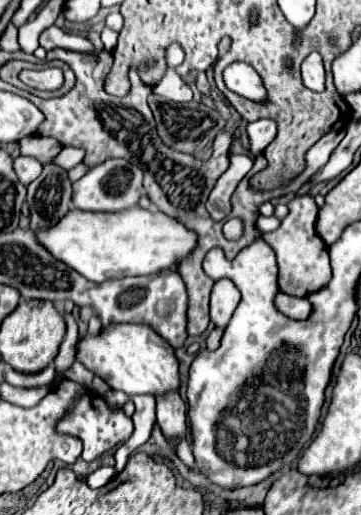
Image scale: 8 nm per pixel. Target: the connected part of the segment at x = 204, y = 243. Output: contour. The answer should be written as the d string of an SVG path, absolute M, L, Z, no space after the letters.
M52 49L48 51L48 59L62 59L66 61L74 75L76 75L76 85L62 97L58 99L40 99L34 95L24 95L26 99L30 99L32 103L36 103L42 113L46 115L46 121L40 125L38 135L46 135L46 137L54 137L58 139L64 147L82 147L86 151L84 163L88 167L100 165L102 161L110 159L110 157L122 157L134 165L138 165L144 171L144 189L148 191L152 203L166 215L176 217L178 221L182 221L188 229L198 233L198 247L192 253L192 257L188 257L186 261L182 261L178 265L178 271L188 287L188 295L190 295L190 305L188 305L188 333L190 335L202 335L208 325L210 325L210 317L208 317L208 301L210 301L210 291L214 281L204 273L202 269L202 261L206 257L206 253L214 247L224 249L226 257L232 259L240 253L240 249L248 247L252 241L260 239L262 233L256 227L256 221L260 217L258 207L262 203L271 201L273 198L279 198L288 193L296 193L308 180L318 173L326 163L328 157L332 155L334 147L338 145L338 141L342 141L344 131L330 131L328 135L324 135L308 153L306 153L306 169L294 179L289 185L279 187L275 190L266 191L266 193L256 193L248 187L248 183L240 183L238 189L232 195L232 215L230 217L240 217L244 219L244 239L238 241L228 241L222 235L222 225L224 221L212 221L212 217L208 215L204 203L214 187L214 183L218 181L218 177L228 169L230 165L230 133L224 131L220 133L218 141L214 143L214 151L212 157L202 161L196 159L188 153L180 153L174 149L168 149L158 133L156 133L156 123L152 117L152 111L146 103L148 93L152 91L148 85L144 83L134 83L130 95L126 97L114 97L108 95L104 91L104 77L110 71L110 63L112 63L112 53L102 49L102 51L94 51L94 53L78 53L78 51L66 51L66 49Z

